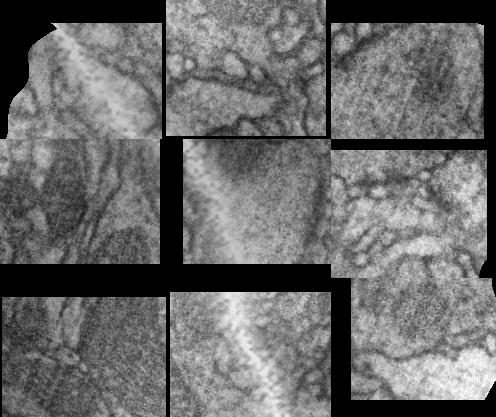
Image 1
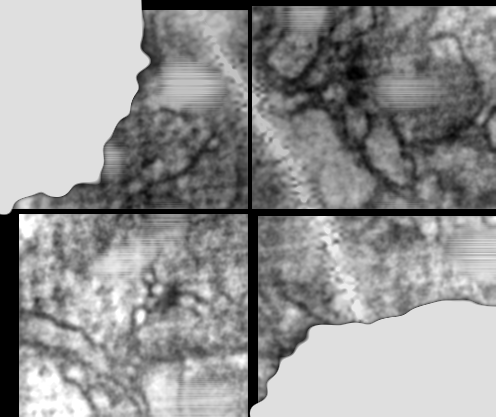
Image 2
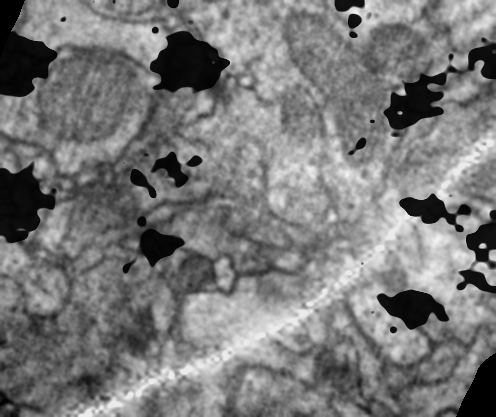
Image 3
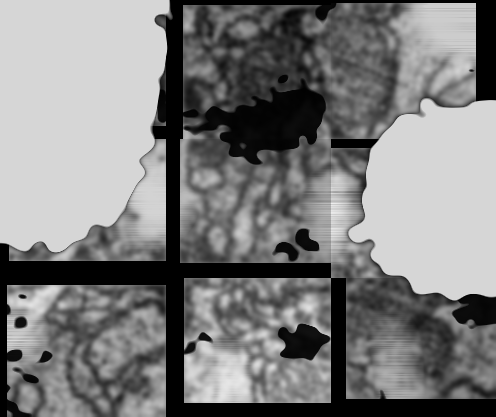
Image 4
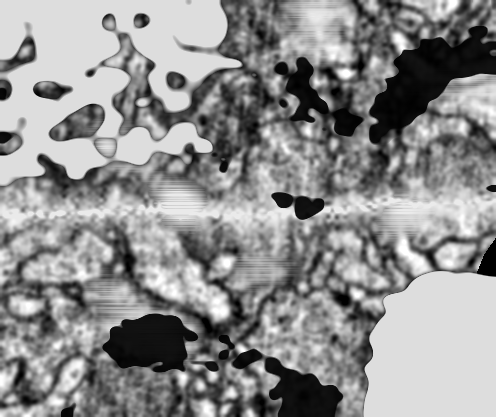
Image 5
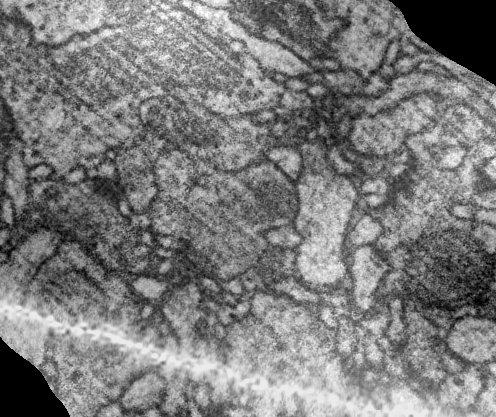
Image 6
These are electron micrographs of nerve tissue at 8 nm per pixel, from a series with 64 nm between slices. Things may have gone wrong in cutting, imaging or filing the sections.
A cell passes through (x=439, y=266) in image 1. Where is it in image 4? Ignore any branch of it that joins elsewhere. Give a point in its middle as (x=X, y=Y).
(x=313, y=23)

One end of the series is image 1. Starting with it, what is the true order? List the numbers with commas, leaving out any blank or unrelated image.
1, 5, 6, 2, 3, 4

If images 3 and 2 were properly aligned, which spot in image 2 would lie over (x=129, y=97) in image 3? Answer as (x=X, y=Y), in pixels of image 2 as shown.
(x=215, y=373)

